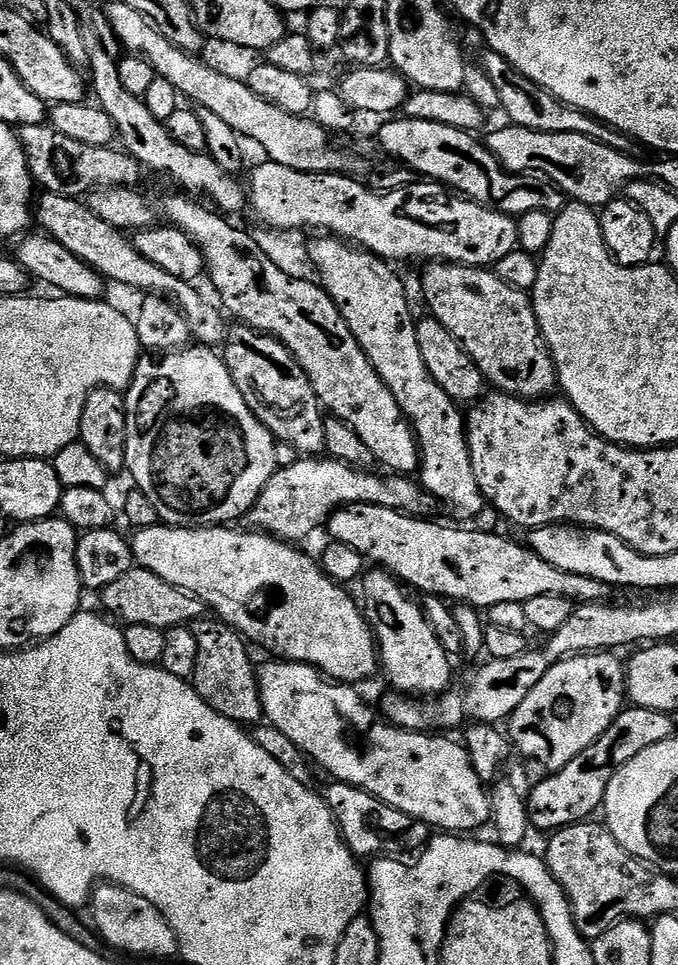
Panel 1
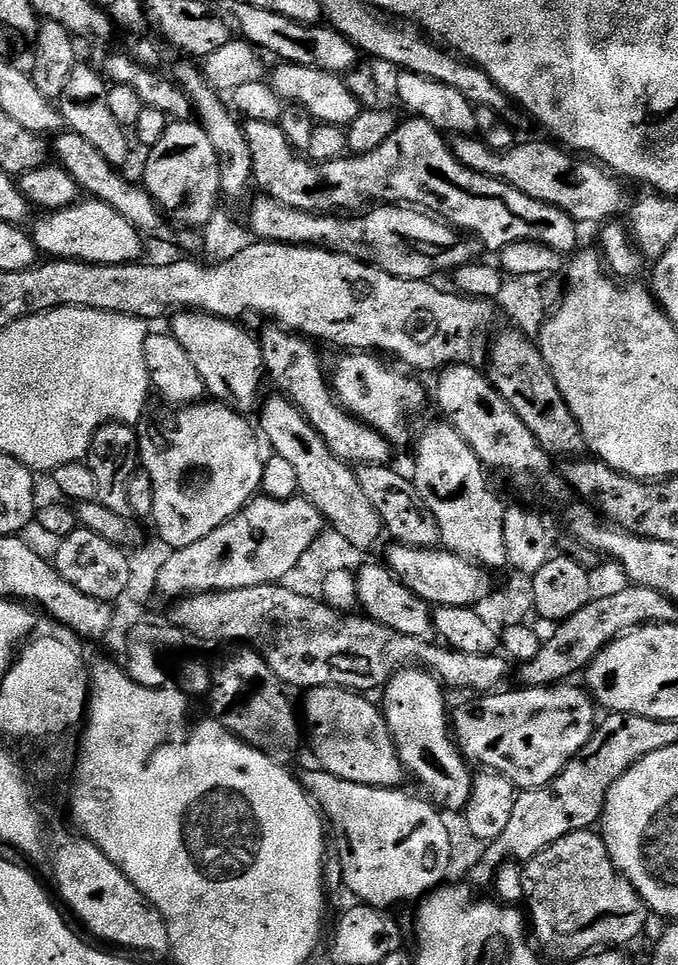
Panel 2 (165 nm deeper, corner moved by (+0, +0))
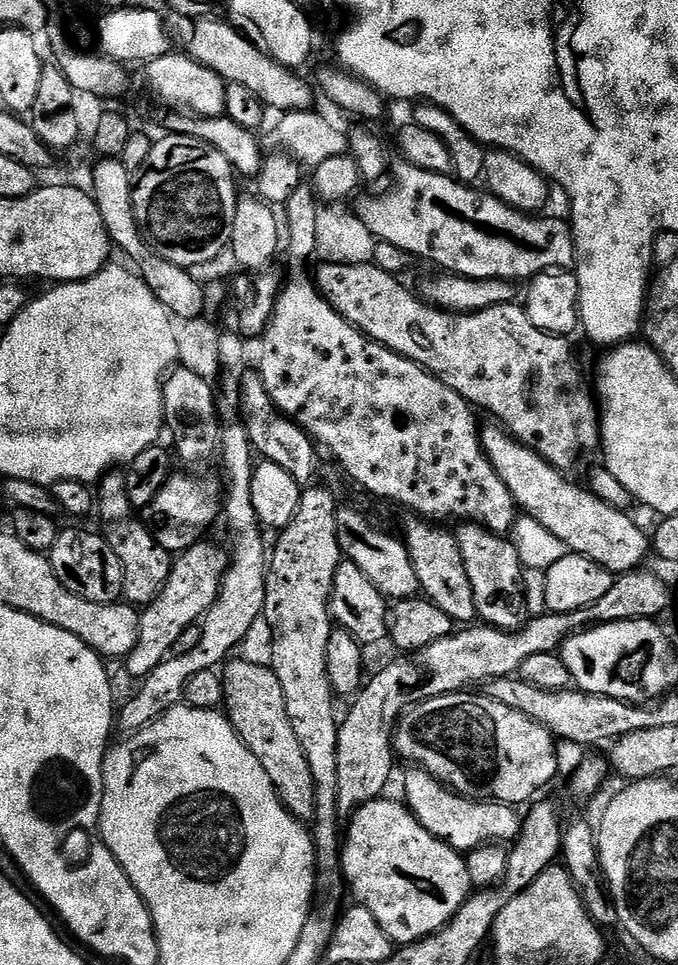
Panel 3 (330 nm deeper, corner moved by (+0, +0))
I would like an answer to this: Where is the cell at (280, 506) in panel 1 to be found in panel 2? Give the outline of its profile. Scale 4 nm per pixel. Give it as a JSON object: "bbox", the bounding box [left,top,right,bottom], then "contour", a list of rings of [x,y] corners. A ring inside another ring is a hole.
{"bbox":[156,494,325,602],"contour":[[[263,494],[249,500],[248,505],[236,516],[231,516],[218,530],[210,530],[206,538],[194,542],[194,546],[175,549],[175,552],[162,565],[158,573],[156,591],[160,596],[169,596],[175,602],[182,596],[193,596],[203,592],[221,592],[222,590],[238,590],[246,586],[262,586],[263,584],[279,584],[298,560],[309,550],[314,541],[321,539],[325,531],[324,515],[310,501],[297,494],[289,500],[275,500]]]}

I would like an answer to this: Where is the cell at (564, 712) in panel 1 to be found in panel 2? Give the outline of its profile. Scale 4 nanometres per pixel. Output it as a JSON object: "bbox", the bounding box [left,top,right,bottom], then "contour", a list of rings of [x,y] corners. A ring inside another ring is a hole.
{"bbox":[450,682,598,789],"contour":[[[565,682],[547,688],[517,687],[517,692],[497,690],[481,695],[473,704],[464,704],[455,709],[450,720],[454,733],[454,743],[460,749],[460,755],[473,765],[489,772],[502,774],[515,784],[517,789],[541,788],[551,782],[590,742],[592,731],[598,723],[597,705],[583,687],[575,688],[575,683]]]}

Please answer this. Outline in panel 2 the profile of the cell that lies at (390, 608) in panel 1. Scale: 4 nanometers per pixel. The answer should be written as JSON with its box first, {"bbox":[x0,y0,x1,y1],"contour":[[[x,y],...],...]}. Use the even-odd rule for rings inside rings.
{"bbox":[382,668,474,809],"contour":[[[399,668],[384,685],[382,695],[384,721],[388,723],[405,773],[411,779],[413,776],[425,788],[423,791],[432,803],[441,809],[464,809],[472,797],[474,772],[450,735],[450,708],[448,712],[448,704],[444,701],[446,692],[440,681],[422,668]]]}

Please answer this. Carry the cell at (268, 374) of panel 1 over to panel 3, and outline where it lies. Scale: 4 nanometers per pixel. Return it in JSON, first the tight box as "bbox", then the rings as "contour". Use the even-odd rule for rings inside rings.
{"bbox":[337,507,420,601],"contour":[[[337,507],[338,542],[343,559],[354,562],[362,574],[378,588],[389,601],[413,599],[420,592],[418,574],[414,574],[414,566],[410,562],[408,549],[403,539],[387,536],[380,528],[375,528],[356,508]]]}

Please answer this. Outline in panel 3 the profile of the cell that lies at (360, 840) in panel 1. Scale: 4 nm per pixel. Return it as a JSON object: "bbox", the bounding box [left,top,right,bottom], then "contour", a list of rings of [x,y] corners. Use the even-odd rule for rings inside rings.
{"bbox":[342,799,473,946],"contour":[[[388,799],[371,800],[352,813],[342,840],[342,867],[353,901],[374,914],[393,945],[403,946],[441,932],[473,887],[467,859],[430,834],[407,803]]]}

